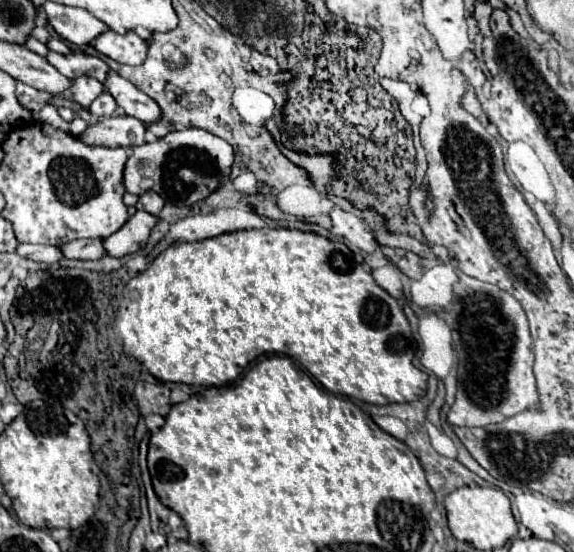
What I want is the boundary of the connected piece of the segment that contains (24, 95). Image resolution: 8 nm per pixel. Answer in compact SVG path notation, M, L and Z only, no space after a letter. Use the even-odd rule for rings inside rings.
M17 82L17 98L23 106L27 106L29 102L49 102L51 96L47 92L41 92L41 90L35 90L23 82Z

